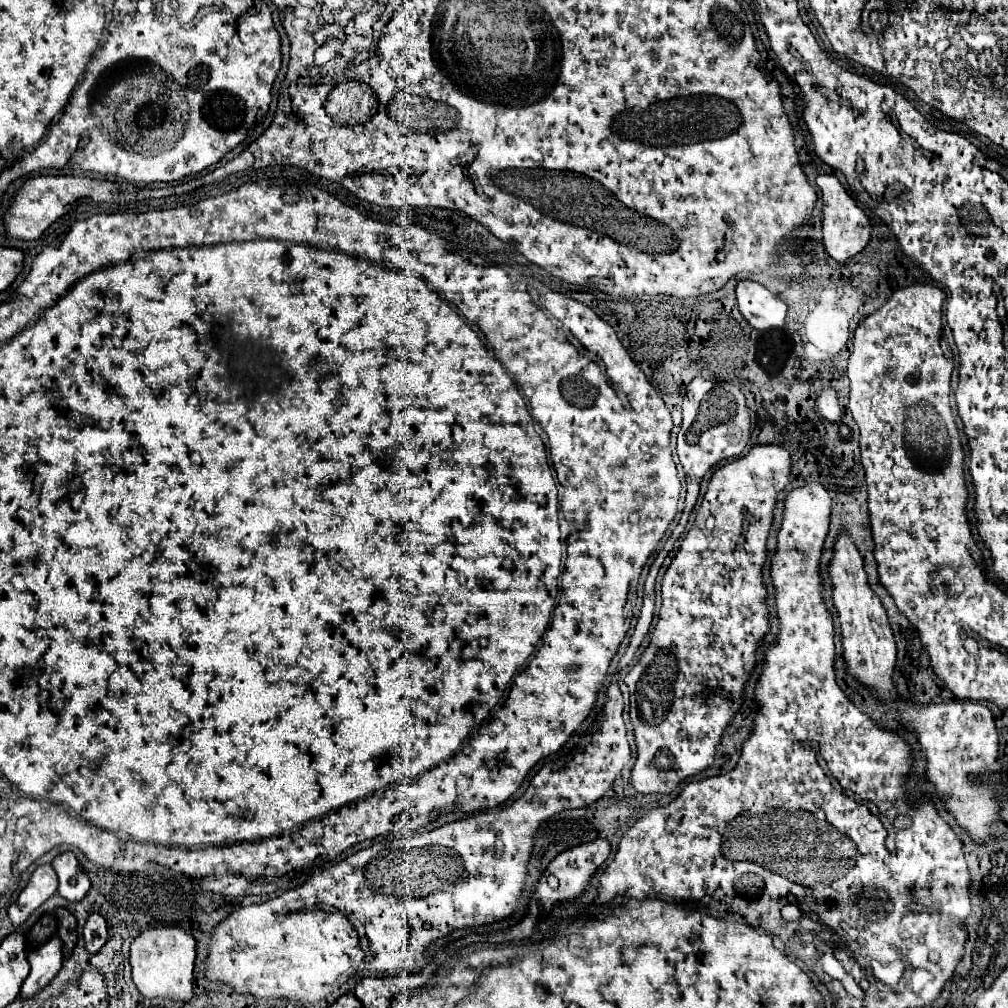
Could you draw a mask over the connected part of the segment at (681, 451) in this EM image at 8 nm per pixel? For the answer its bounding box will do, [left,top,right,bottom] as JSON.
[639,377,751,639]

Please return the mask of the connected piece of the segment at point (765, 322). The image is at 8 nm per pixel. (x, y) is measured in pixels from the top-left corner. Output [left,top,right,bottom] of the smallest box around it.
[737,281,787,329]

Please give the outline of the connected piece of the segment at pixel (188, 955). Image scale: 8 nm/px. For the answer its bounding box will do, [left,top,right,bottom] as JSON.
[131,927,197,1001]

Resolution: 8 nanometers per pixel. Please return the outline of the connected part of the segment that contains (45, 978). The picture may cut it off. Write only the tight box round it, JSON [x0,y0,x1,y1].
[21,935,63,997]

